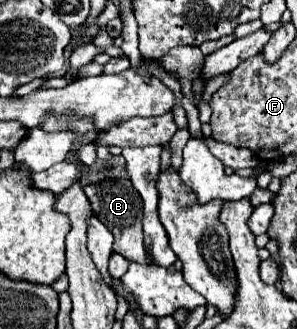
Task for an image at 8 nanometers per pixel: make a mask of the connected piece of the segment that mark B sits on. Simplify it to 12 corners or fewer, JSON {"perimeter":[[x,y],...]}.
{"perimeter":[[130,179],[86,185],[94,215],[128,261],[154,263]]}

